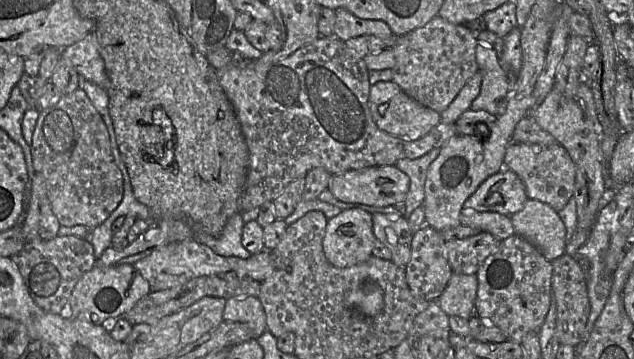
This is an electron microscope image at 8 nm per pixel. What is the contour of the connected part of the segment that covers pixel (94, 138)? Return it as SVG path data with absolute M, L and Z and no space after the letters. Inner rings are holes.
M82 89L62 95L54 106L39 112L29 146L33 167L43 176L52 211L61 226L82 225L92 230L119 205L123 196L123 180L114 162L109 134L100 114Z

